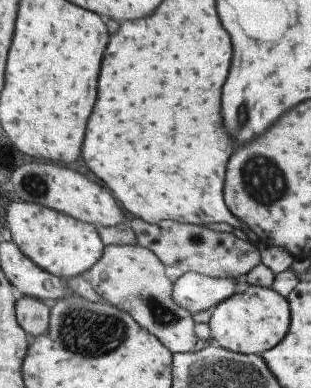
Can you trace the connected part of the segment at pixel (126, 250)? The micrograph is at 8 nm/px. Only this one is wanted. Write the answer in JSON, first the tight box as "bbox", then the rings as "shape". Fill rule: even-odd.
{"bbox":[85,245,197,354],"shape":[[[117,245],[104,246],[102,254],[87,270],[85,276],[89,286],[93,292],[103,300],[104,303],[110,304],[115,308],[126,312],[141,328],[145,328],[149,334],[153,334],[171,354],[191,352],[197,342],[197,337],[194,333],[194,324],[192,314],[181,308],[177,302],[173,302],[173,298],[169,296],[171,292],[171,282],[165,275],[161,261],[148,248],[135,245]]]}

